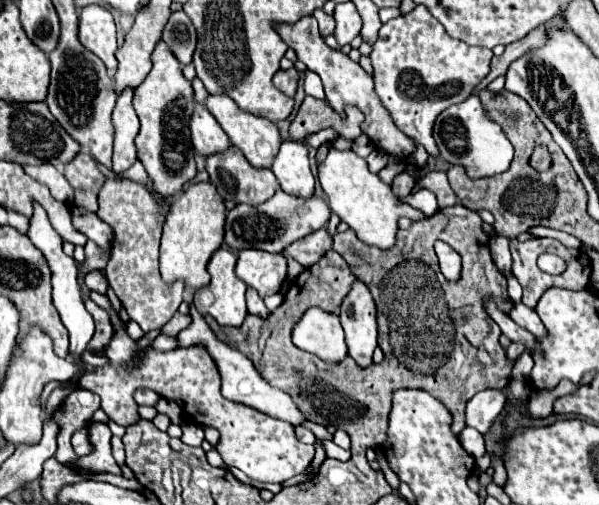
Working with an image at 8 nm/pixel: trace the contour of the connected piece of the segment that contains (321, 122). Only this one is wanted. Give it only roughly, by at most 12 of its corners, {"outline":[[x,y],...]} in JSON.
{"outline":[[306,97],[290,137],[332,127],[356,139],[360,125],[348,123],[326,101]]}

